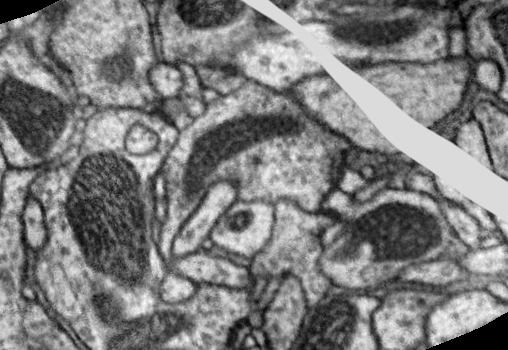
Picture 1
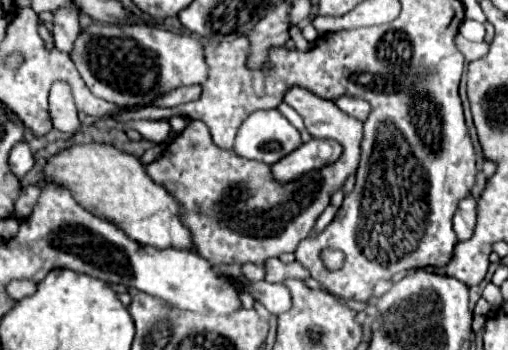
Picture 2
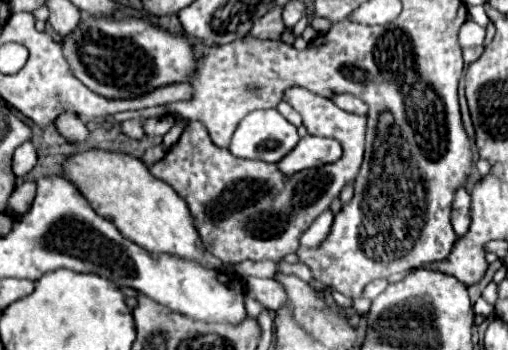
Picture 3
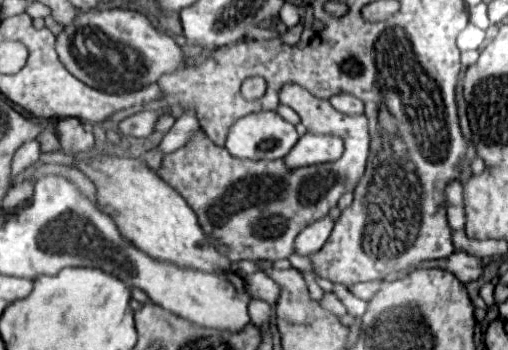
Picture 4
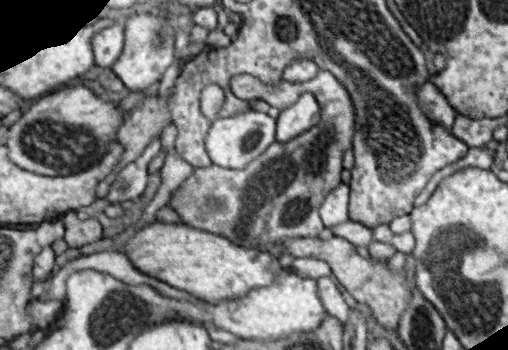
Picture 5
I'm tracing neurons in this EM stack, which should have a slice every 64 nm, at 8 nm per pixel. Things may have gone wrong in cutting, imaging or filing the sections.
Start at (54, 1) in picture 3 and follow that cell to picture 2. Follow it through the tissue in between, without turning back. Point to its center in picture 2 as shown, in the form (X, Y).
(67, 27)

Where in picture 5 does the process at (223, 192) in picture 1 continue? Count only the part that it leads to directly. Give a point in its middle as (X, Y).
(303, 115)

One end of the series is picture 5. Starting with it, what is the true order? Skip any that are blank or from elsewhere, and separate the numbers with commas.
5, 4, 3, 2, 1

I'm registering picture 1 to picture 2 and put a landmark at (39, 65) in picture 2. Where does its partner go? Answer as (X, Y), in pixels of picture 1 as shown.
(507, 172)

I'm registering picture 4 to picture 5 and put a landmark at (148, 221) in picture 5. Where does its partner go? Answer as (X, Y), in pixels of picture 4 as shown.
(139, 165)

